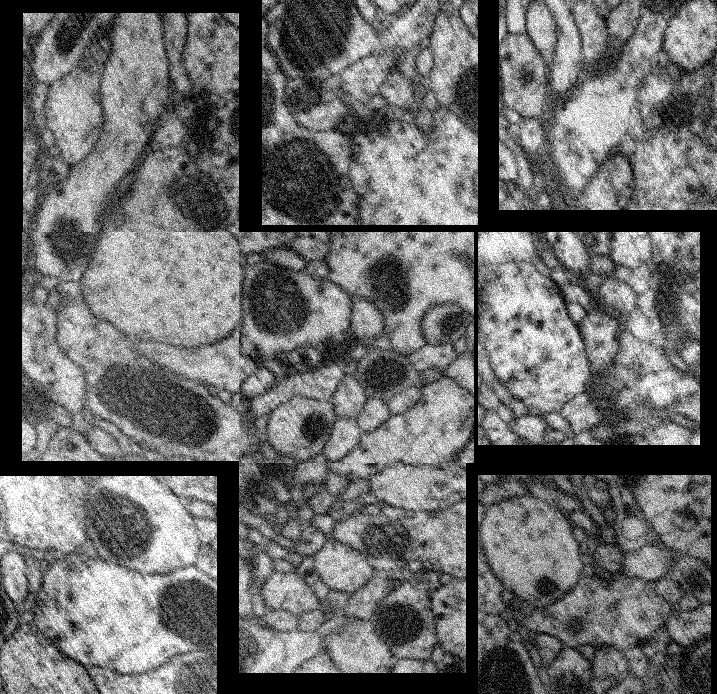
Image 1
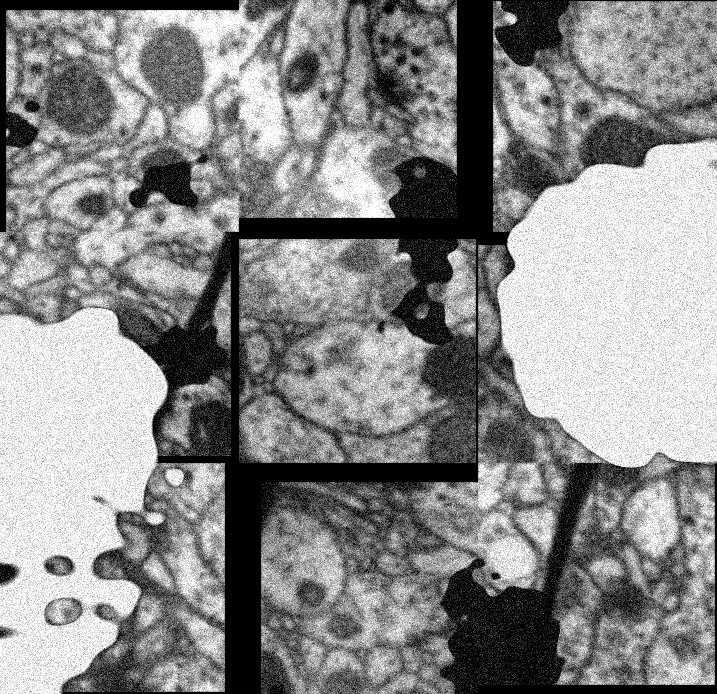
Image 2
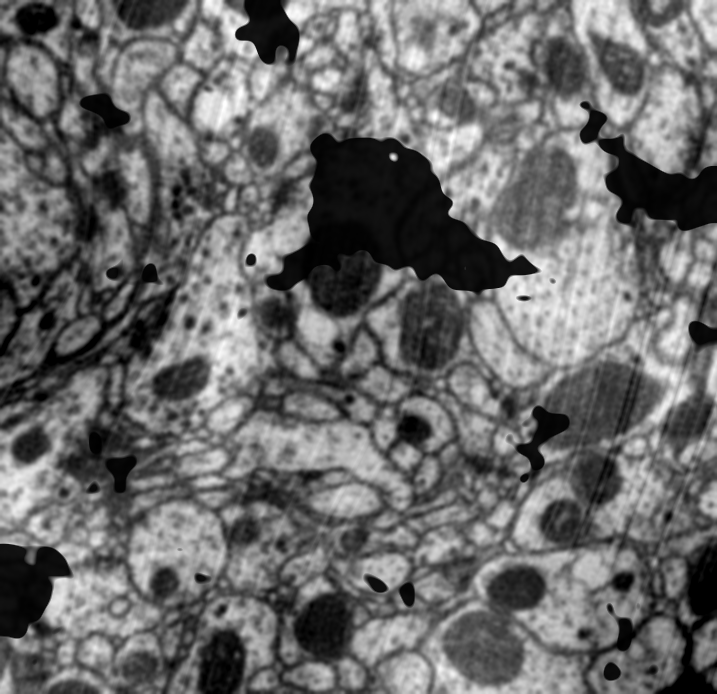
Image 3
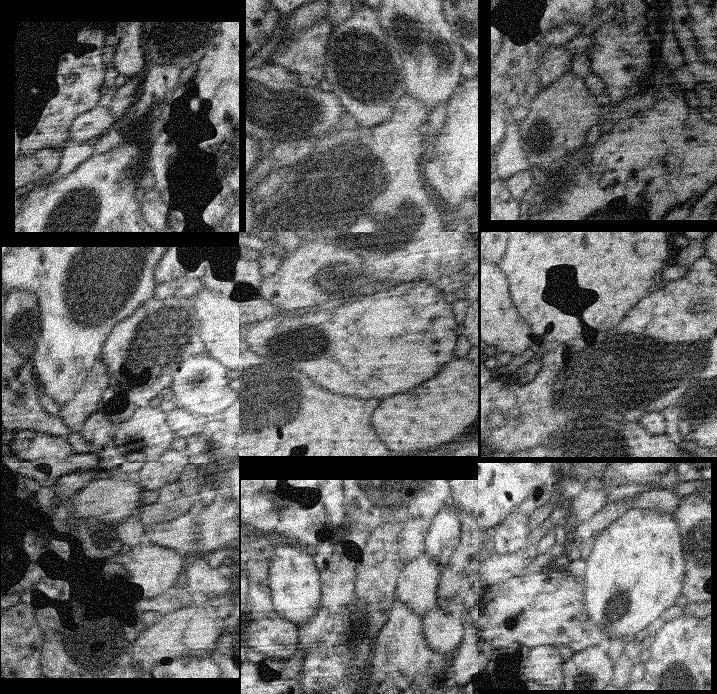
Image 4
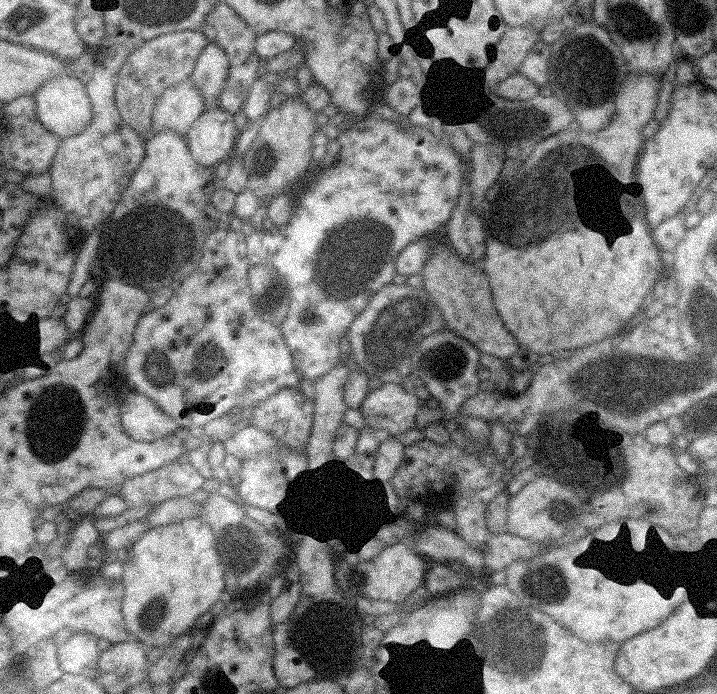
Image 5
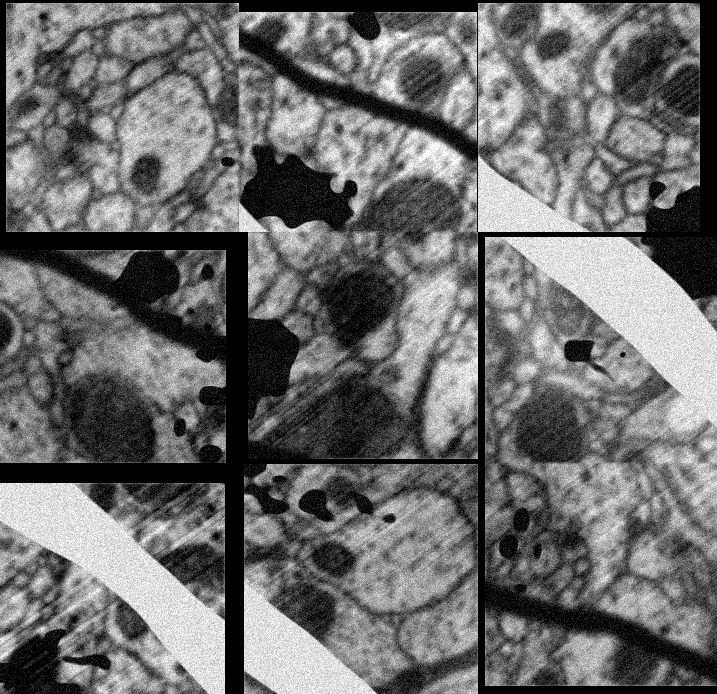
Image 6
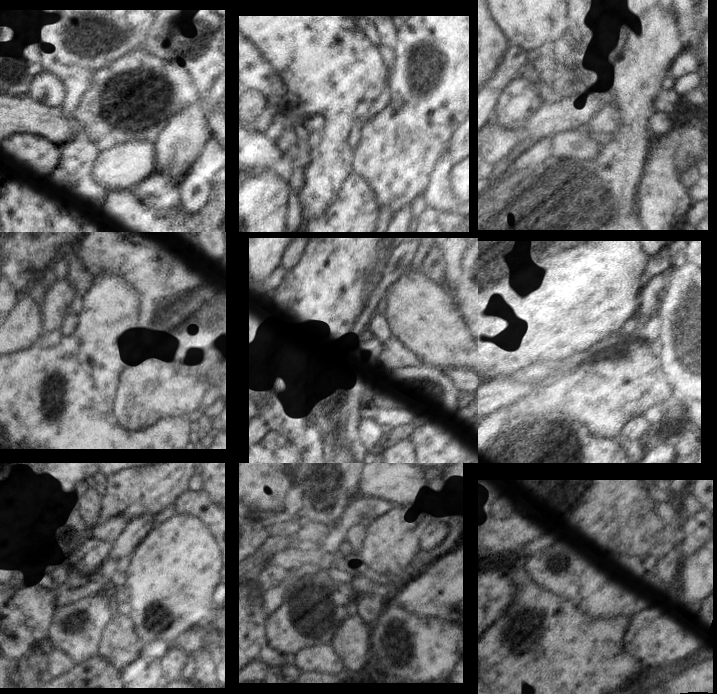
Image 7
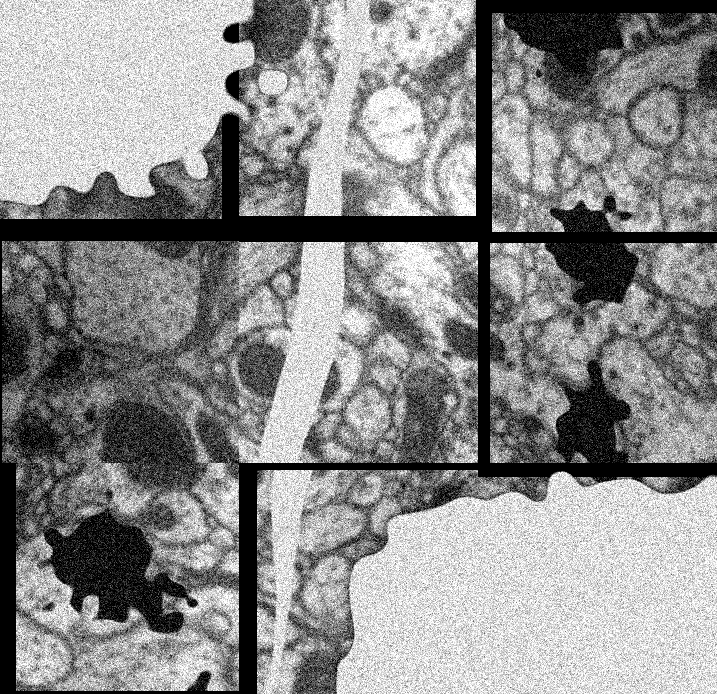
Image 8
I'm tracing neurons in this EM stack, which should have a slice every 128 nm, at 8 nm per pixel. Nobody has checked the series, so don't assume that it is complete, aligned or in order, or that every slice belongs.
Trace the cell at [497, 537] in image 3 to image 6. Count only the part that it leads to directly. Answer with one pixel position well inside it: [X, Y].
[305, 530]

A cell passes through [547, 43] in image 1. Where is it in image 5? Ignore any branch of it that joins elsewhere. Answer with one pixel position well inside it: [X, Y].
[178, 107]

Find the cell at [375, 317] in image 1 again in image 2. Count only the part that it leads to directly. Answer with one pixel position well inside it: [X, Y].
[152, 128]

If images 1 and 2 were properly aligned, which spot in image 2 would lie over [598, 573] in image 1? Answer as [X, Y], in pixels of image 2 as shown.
[366, 572]

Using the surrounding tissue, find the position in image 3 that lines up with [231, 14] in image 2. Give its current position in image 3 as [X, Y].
[270, 226]

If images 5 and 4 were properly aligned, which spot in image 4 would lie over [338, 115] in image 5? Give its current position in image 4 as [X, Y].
[609, 106]

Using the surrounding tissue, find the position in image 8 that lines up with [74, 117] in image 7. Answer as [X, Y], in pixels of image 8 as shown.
[618, 69]

